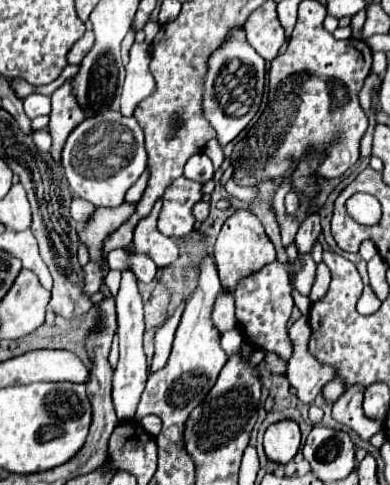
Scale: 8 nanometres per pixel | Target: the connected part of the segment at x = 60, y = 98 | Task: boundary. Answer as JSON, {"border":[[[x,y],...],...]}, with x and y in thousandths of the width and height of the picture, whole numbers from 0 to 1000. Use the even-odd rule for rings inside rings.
{"border":[[[174,163],[164,175],[154,175],[133,192],[133,233],[128,233],[123,266],[128,266],[128,278],[138,291],[128,315],[144,332],[154,332],[154,315],[159,315],[169,282],[215,245],[221,245],[221,237],[215,237],[210,221],[200,216],[195,200],[185,196],[185,163]]]}

